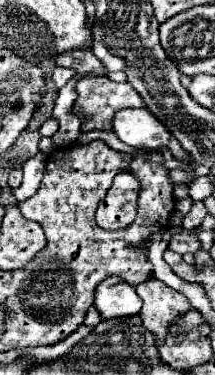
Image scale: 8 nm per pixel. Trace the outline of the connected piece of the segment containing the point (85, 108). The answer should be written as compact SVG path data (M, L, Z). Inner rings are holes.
M85 76L77 82L79 98L75 106L83 112L81 132L89 132L93 128L111 130L113 112L121 108L143 108L141 96L133 90L133 86L117 84L107 76Z

